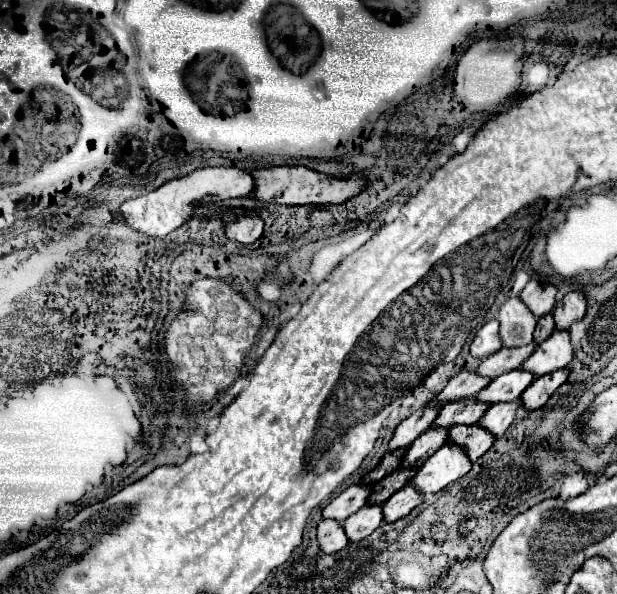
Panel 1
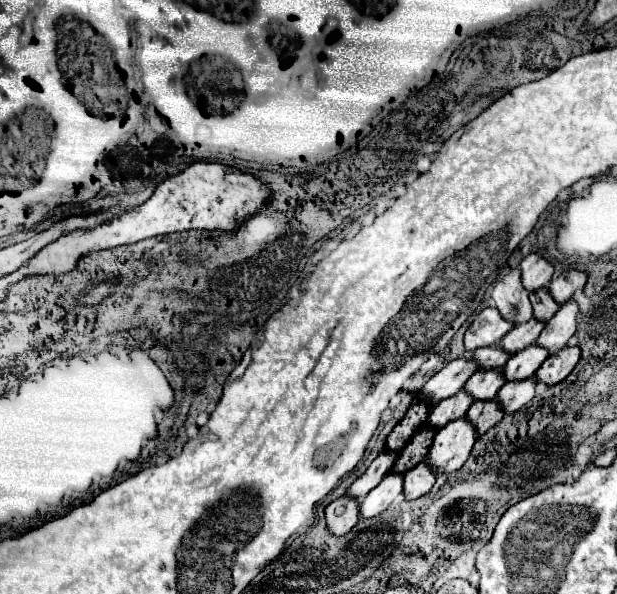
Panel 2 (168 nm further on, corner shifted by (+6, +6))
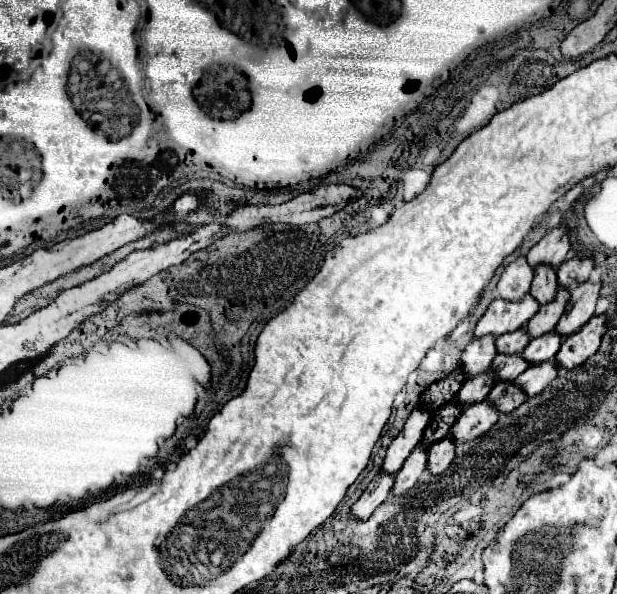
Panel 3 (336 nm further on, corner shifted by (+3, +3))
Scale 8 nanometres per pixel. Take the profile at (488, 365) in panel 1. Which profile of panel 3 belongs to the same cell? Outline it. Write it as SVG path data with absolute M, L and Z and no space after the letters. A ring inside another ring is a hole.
M559 288L555 300L545 304L545 306L541 306L539 312L527 322L525 332L529 332L529 338L543 336L543 332L551 332L555 328L557 320L561 318L567 300L569 300L569 290L567 288Z

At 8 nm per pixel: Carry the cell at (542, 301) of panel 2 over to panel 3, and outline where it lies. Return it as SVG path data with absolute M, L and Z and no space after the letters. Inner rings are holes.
M537 266L535 278L531 284L531 296L543 306L553 300L557 294L557 272L551 266Z

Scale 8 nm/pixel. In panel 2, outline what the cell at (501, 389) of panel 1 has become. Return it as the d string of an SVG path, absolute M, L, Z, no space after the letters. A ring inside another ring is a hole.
M536 343L528 345L526 349L520 349L504 365L506 381L520 381L522 377L532 377L540 369L540 365L544 363L544 359L548 355L550 355L548 349L544 349L544 347L536 345Z

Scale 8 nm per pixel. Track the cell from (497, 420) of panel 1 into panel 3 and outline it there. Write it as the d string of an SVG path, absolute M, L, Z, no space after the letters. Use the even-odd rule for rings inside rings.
M547 360L545 364L539 366L529 366L521 376L517 376L515 384L531 398L541 394L555 378L557 378L557 366L553 360Z

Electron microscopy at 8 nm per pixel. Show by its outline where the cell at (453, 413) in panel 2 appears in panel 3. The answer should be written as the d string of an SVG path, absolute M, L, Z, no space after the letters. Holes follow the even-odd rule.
M483 372L479 376L467 378L465 384L461 386L455 402L461 408L469 408L469 404L477 404L477 400L487 398L487 394L489 394L491 388L493 388L493 374L491 372Z

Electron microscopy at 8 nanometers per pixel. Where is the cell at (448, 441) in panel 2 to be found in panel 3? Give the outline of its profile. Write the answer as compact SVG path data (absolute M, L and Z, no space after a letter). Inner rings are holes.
M487 400L465 408L451 428L453 442L459 444L461 440L465 440L465 442L475 440L479 434L487 432L497 422L497 418L499 418L497 410Z

